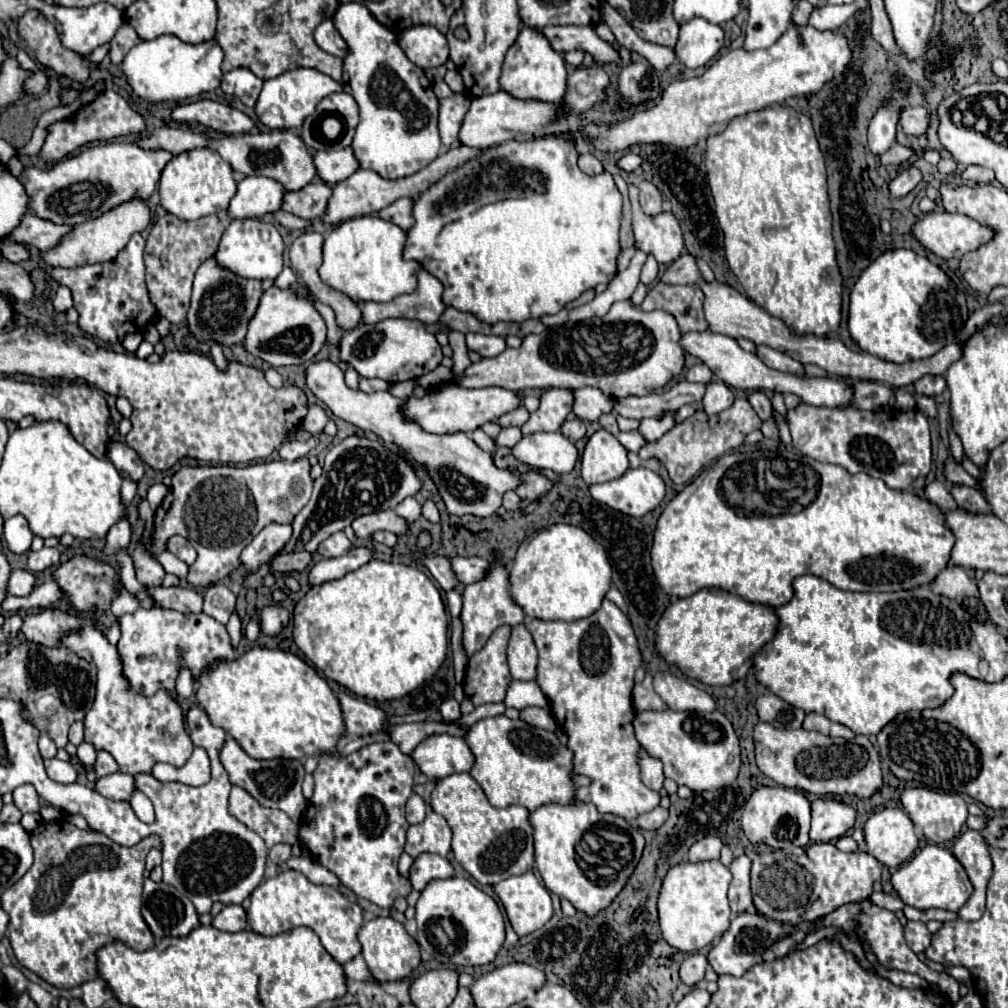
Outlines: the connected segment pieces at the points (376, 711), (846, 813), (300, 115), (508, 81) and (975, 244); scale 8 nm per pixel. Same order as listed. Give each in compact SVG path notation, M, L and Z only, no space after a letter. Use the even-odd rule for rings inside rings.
M340 694L338 700L344 712L344 724L348 734L366 736L366 734L374 734L382 730L382 724L388 718L382 708L366 704L352 694Z
M816 798L812 802L812 842L832 842L838 840L848 828L854 826L856 810L848 804L836 800Z
M296 68L290 72L284 72L276 78L270 78L264 82L264 88L258 96L256 102L256 116L258 120L274 130L292 130L292 128L300 128L302 122L314 112L316 104L324 98L330 96L334 92L342 92L342 84L332 80L330 76L314 70L314 68Z
M524 26L510 46L500 78L502 90L510 92L514 98L536 98L546 102L560 102L566 92L566 62L562 54L558 54L548 38L538 28Z
M930 212L926 214L922 220L918 220L914 224L914 236L928 248L932 250L936 256L950 260L950 258L962 258L964 254L980 248L982 244L990 242L994 236L994 230L986 224L980 224L964 214L950 214L950 212Z

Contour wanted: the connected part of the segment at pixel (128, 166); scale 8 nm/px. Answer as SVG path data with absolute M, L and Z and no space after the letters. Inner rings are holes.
M110 142L84 148L78 156L70 156L46 170L24 168L22 184L30 196L34 212L56 224L82 224L98 218L108 210L130 202L148 200L158 186L160 172L172 158L168 150L144 150L134 142Z

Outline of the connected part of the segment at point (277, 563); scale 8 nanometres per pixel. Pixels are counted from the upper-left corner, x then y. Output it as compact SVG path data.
M306 551L280 553L271 562L271 570L286 572L296 572L296 570L304 570L310 564L312 556Z

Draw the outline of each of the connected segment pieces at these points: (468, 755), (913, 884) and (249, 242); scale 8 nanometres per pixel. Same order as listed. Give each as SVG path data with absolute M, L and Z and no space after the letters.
M430 736L412 752L412 760L430 778L446 778L456 772L470 772L474 754L464 738L456 736Z
M936 844L924 846L912 860L902 864L892 874L892 886L904 904L914 906L918 910L942 908L942 910L958 912L972 894L972 884L968 880L964 866L956 860L956 856L948 848Z
M244 218L244 220L234 220L226 228L216 252L216 260L218 264L222 264L222 268L230 268L238 276L266 280L266 278L276 278L282 272L282 252L284 252L284 242L274 224L260 222L254 218Z

